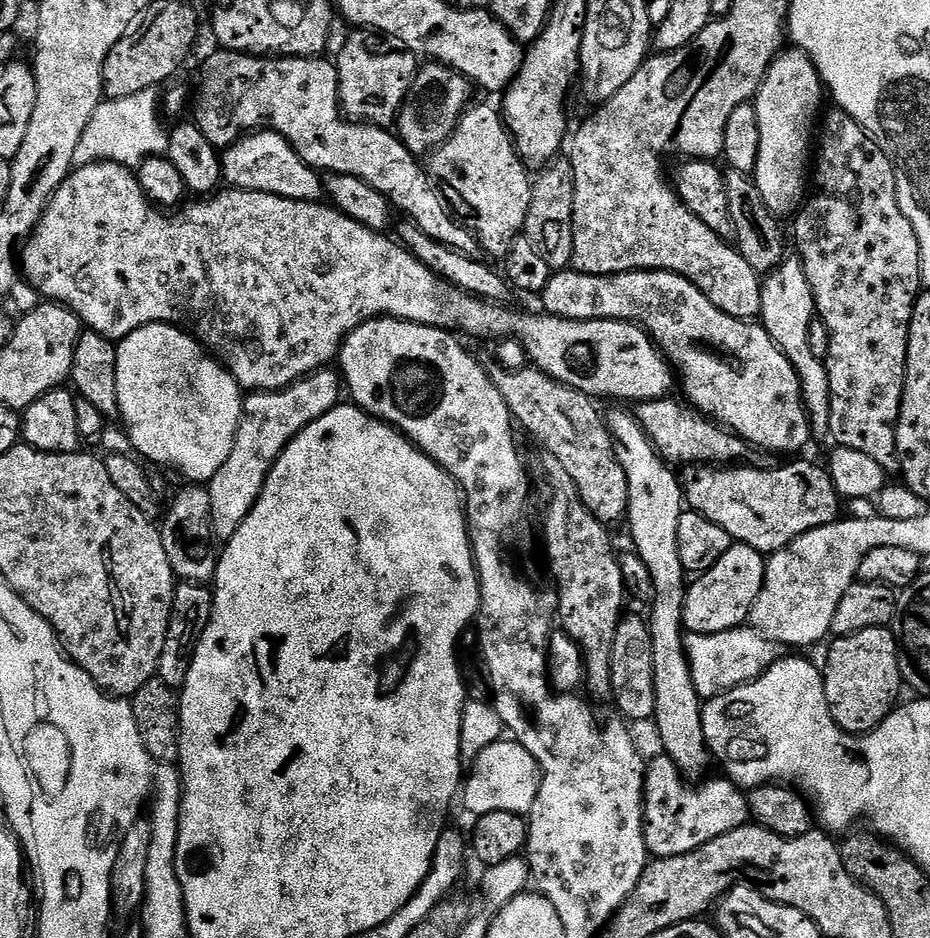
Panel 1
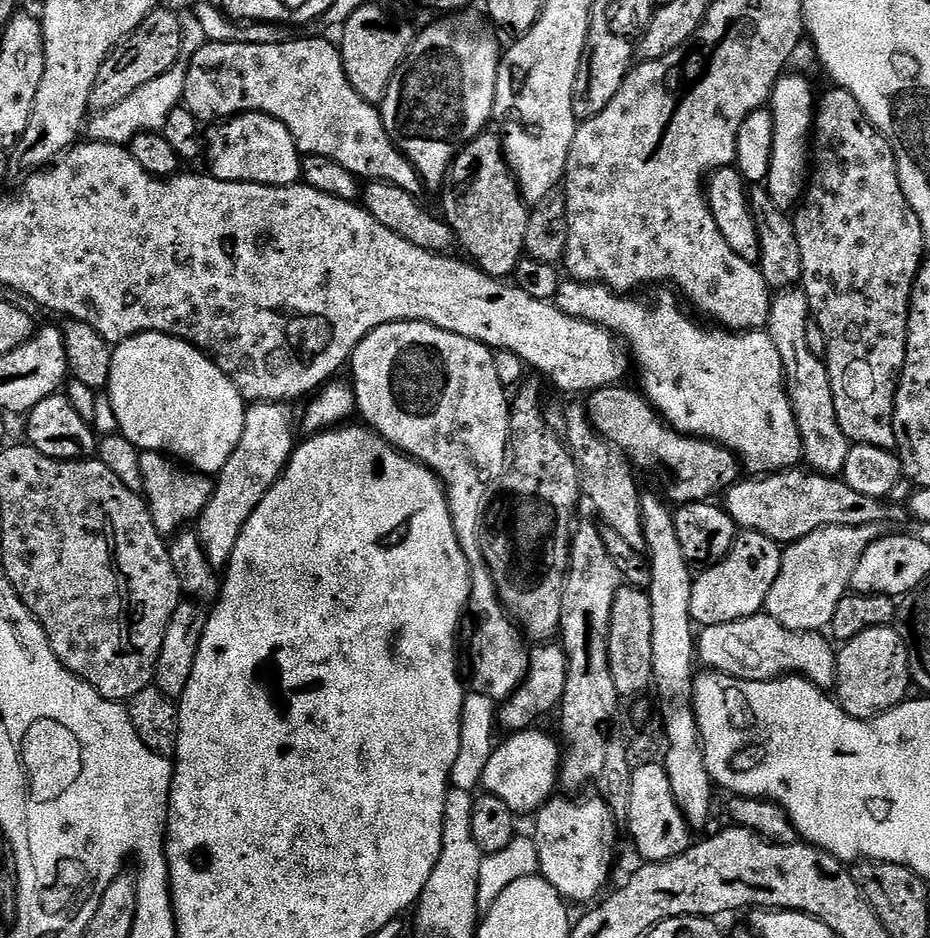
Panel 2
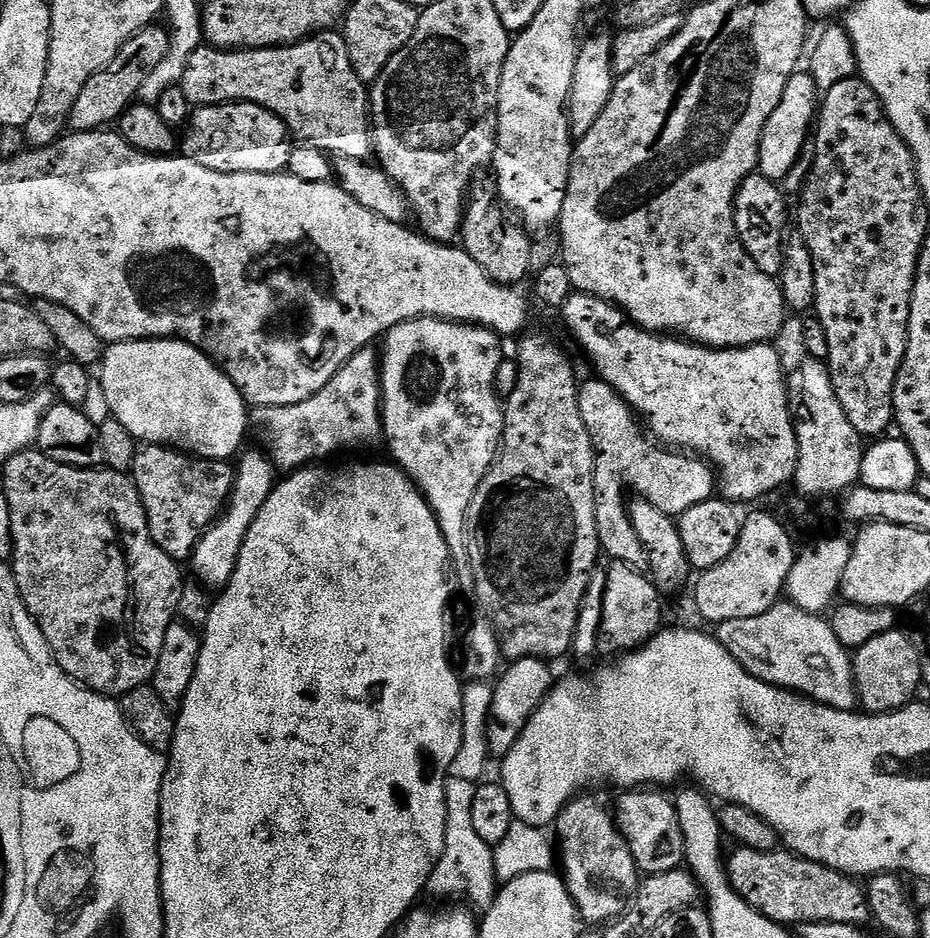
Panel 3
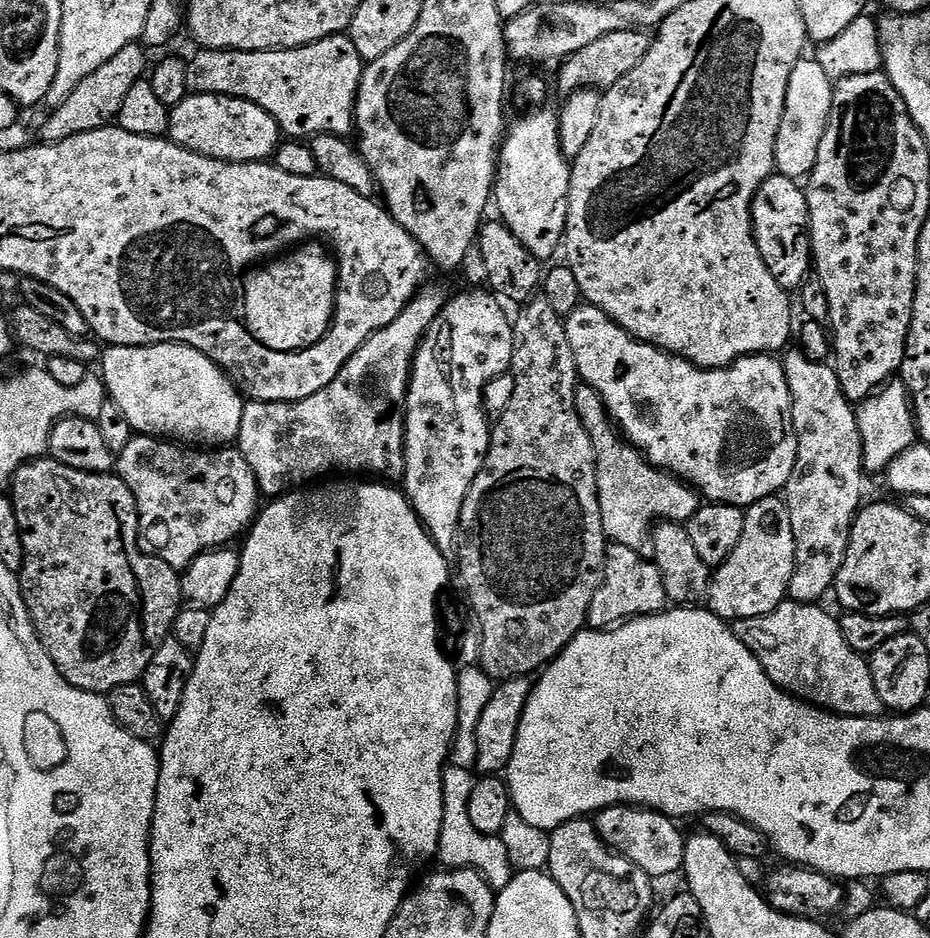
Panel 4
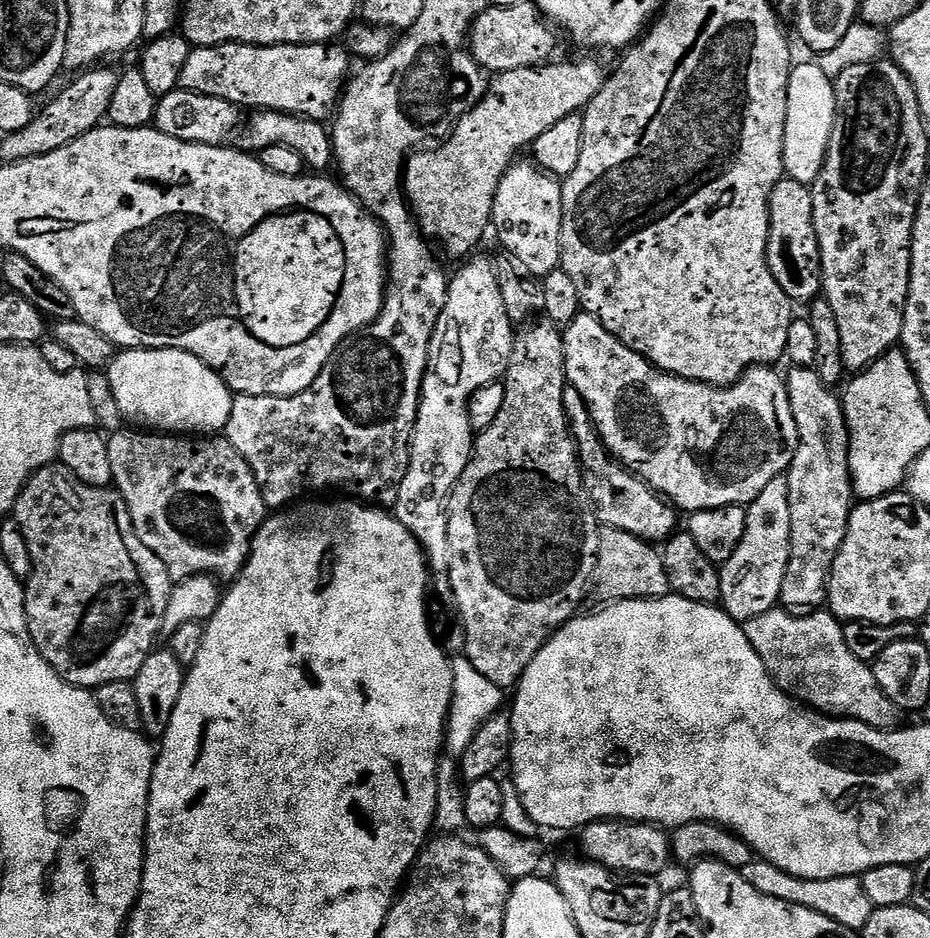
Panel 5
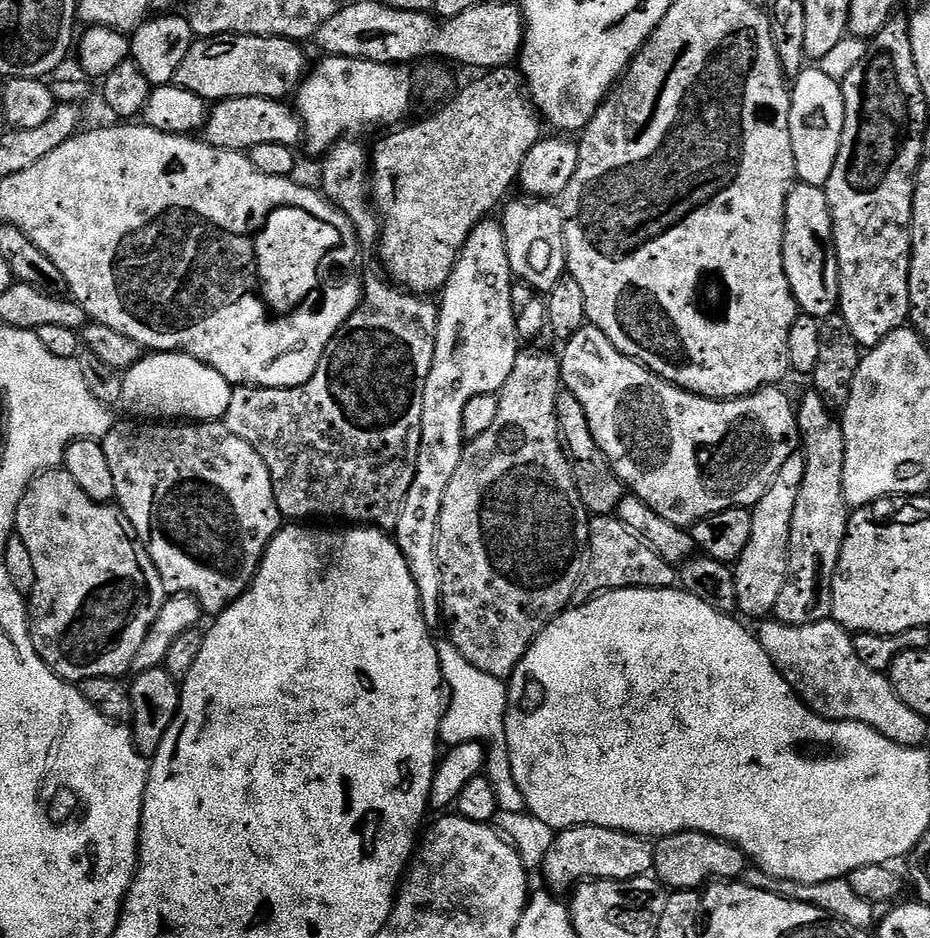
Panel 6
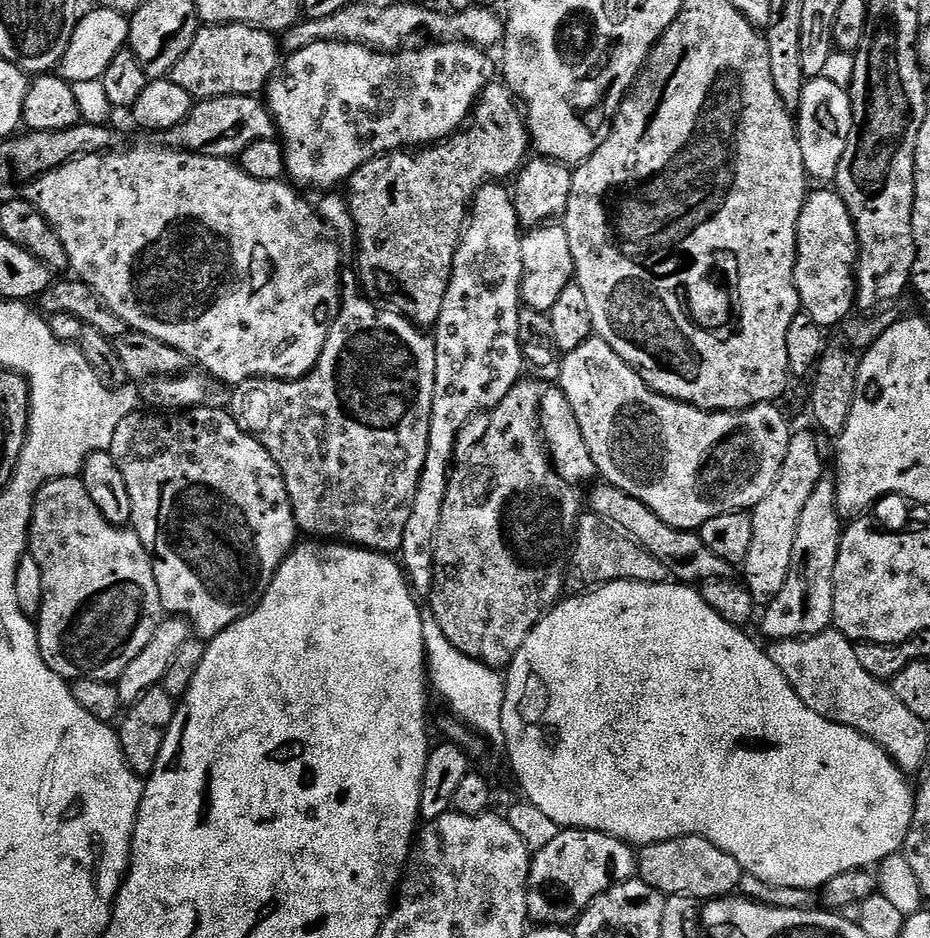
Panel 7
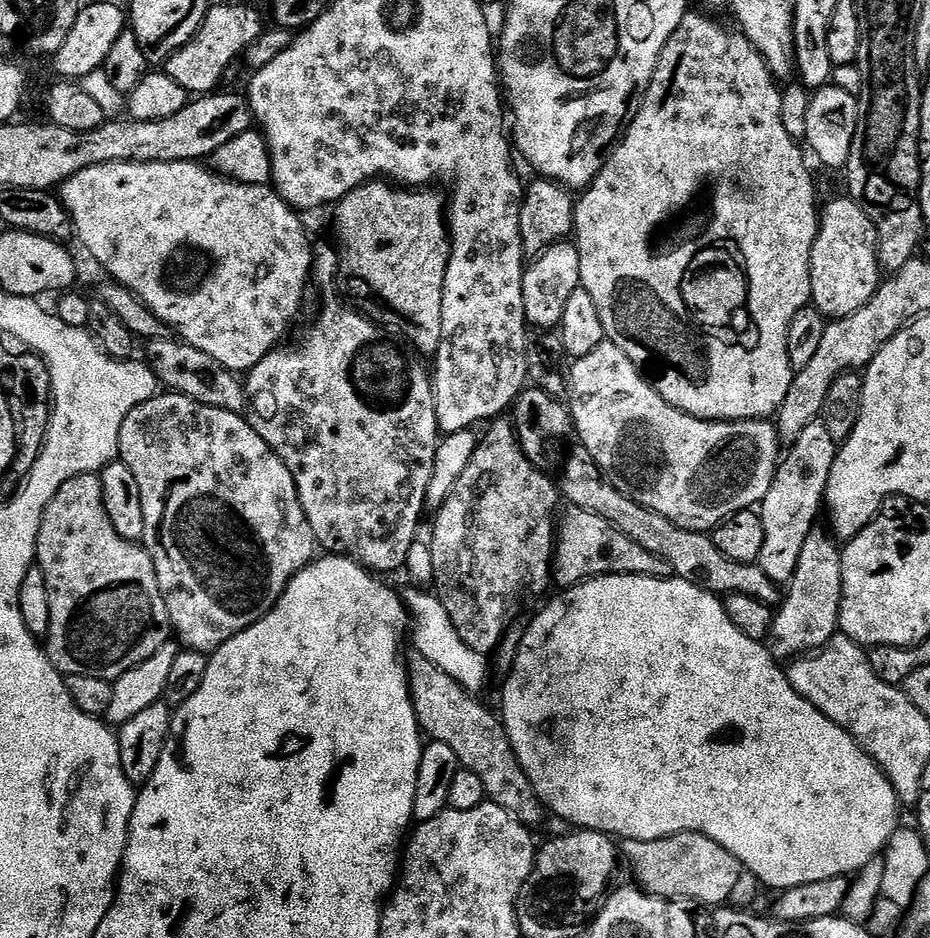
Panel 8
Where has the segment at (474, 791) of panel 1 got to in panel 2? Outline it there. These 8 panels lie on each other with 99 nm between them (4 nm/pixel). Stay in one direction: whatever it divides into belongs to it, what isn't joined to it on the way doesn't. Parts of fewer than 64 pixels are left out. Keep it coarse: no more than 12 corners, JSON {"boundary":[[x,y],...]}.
{"boundary":[[511,733],[482,781],[517,814],[539,812],[562,776],[557,737]]}

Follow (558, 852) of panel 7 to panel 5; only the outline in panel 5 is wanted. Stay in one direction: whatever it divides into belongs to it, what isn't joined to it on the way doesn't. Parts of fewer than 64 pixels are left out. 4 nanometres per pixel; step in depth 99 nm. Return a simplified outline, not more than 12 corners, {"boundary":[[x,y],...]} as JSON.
{"boundary":[[627,820],[579,829],[583,859],[659,877],[672,860],[665,829]]}

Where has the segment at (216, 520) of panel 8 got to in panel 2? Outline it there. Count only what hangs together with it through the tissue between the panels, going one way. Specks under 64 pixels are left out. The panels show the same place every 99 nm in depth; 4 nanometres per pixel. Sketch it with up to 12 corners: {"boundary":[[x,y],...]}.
{"boundary":[[141,451],[143,495],[161,536],[199,521],[213,481]]}

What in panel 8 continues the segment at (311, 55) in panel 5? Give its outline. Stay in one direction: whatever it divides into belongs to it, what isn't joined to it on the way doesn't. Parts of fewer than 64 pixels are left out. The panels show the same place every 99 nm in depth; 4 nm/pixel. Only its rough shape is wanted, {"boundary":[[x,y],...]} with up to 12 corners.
{"boundary":[[213,3],[162,65],[190,94],[211,94],[260,37],[254,11]]}

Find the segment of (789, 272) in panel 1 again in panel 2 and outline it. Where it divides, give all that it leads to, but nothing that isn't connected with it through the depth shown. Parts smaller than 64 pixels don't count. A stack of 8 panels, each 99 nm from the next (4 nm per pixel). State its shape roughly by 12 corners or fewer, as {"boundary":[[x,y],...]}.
{"boundary":[[804,291],[773,295],[782,358],[803,463],[839,477],[850,441],[827,363],[810,354]]}

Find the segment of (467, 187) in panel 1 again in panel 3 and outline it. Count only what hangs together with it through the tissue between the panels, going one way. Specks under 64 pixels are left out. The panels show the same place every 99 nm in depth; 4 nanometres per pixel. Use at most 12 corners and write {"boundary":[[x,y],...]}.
{"boundary":[[471,189],[459,243],[491,280],[530,272],[529,237],[486,189]]}

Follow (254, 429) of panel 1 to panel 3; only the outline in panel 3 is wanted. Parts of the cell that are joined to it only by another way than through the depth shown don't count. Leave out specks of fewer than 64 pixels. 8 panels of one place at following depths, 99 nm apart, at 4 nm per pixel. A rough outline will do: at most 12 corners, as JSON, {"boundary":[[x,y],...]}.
{"boundary":[[241,451],[224,511],[200,535],[193,577],[223,590],[278,480],[267,451]]}

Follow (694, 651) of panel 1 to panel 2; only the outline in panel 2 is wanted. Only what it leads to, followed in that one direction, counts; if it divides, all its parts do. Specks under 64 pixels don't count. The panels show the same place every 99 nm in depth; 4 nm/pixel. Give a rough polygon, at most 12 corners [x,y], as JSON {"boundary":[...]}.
{"boundary":[[761,614],[700,628],[698,660],[739,680],[802,676],[831,689],[820,632]]}

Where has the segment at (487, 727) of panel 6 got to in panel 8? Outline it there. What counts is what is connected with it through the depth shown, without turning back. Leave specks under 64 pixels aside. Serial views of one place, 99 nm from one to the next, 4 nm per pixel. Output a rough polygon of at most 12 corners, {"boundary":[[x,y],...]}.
{"boundary":[[435,591],[400,593],[411,647],[467,692],[480,694],[489,661],[470,650]]}

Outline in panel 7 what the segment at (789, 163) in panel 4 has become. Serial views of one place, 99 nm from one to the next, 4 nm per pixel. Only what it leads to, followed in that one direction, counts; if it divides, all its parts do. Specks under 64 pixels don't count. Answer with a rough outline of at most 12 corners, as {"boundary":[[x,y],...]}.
{"boundary":[[802,90],[798,135],[813,181],[835,181],[850,142],[851,95]]}

